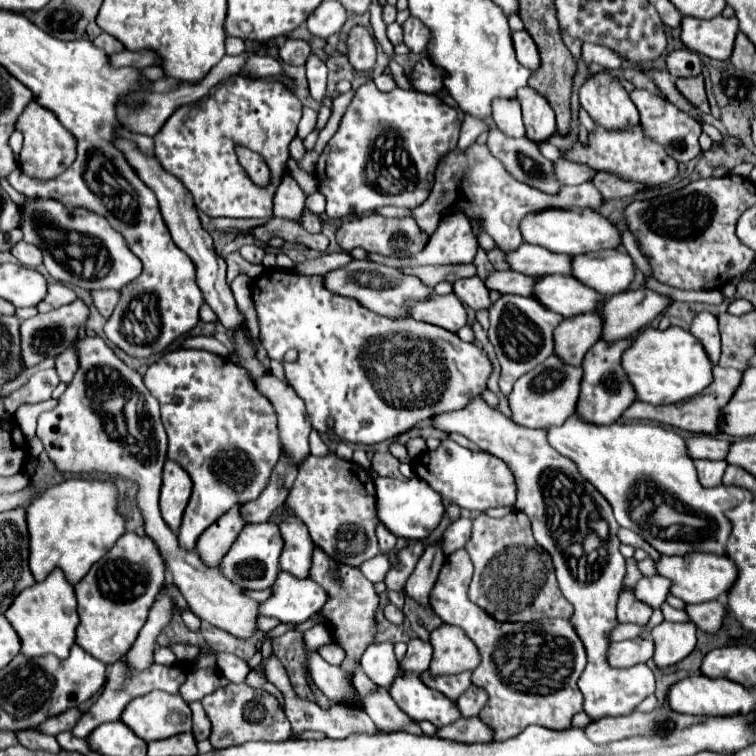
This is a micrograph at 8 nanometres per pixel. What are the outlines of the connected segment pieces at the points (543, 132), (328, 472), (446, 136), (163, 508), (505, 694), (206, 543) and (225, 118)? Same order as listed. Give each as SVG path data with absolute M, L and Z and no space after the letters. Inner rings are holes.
M528 86L518 92L518 100L522 106L526 138L536 144L546 142L556 132L554 110L550 110L550 104L546 104L546 100L542 100L542 96L532 92Z
M334 452L326 456L306 456L284 510L276 512L274 522L280 524L284 512L286 516L296 516L304 522L312 542L340 564L358 568L362 562L380 554L376 540L378 518L374 480L362 466L338 458Z
M366 82L362 84L346 114L342 116L342 122L340 122L340 128L338 132L332 136L332 140L326 144L324 152L322 152L322 160L316 168L316 176L318 176L318 190L326 196L326 214L330 218L344 218L348 214L364 214L364 212L374 212L374 208L380 208L380 206L404 206L404 208L416 208L418 204L422 204L422 200L426 200L428 192L430 192L430 180L434 180L434 164L438 164L438 156L444 156L446 152L450 152L450 148L456 148L456 142L458 142L458 132L460 132L460 122L456 118L456 110L446 106L444 102L440 102L436 96L428 96L428 94L420 94L420 92L414 92L414 90L402 90L402 88L396 88L392 92L380 92L376 88L374 82Z
M166 460L162 472L162 490L160 490L160 512L172 532L180 528L184 508L192 494L192 480L186 470L174 462Z
M458 550L454 552L454 556L446 558L440 570L440 582L436 582L434 590L430 592L430 606L444 624L462 628L468 634L468 638L476 644L482 656L480 666L474 668L472 672L472 684L480 686L488 694L488 702L480 710L478 718L494 732L494 740L498 742L518 736L530 724L538 724L548 730L570 728L574 714L582 712L582 692L576 682L586 666L586 650L574 630L574 624L570 620L544 620L544 628L540 628L540 622L498 624L494 618L480 612L480 608L468 600L466 592L470 580L472 580L472 560L466 550Z
M236 504L198 538L196 550L202 560L210 566L218 566L244 526L246 520L240 516L240 504Z
M234 76L234 82L224 82L218 86L212 98L204 98L192 106L178 108L172 120L162 126L162 132L154 136L156 158L164 166L166 172L176 176L192 194L194 204L200 212L208 214L210 218L228 216L228 218L270 218L272 216L272 200L274 192L282 180L286 170L286 162L290 158L290 142L296 136L298 122L302 118L302 102L298 96L280 80L242 80ZM236 146L246 146L258 154L262 154L270 166L272 182L268 188L258 188L240 166L236 156Z

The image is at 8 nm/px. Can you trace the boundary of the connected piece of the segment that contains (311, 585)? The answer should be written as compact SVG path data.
M286 572L278 574L272 590L272 598L262 602L262 614L276 616L286 624L306 622L312 614L320 612L328 600L326 590L314 580L294 580L294 576L286 576Z

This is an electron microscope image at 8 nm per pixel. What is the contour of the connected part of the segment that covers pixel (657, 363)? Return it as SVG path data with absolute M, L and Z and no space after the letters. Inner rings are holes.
M670 326L666 332L660 332L658 328L646 328L638 332L634 344L624 352L622 364L634 384L638 400L654 406L698 396L714 380L714 364L710 362L702 342L698 342L688 330L682 330L680 326Z

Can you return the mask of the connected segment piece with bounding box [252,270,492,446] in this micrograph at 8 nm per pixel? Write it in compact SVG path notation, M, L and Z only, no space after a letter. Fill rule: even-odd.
M264 270L264 274L258 280L254 280L252 298L254 298L254 306L256 306L256 312L258 312L258 320L260 320L260 340L262 340L262 346L266 348L266 352L268 352L268 356L272 360L278 360L278 362L284 364L284 372L286 372L288 384L304 400L310 424L320 434L326 434L330 430L326 420L334 418L332 432L340 440L354 442L354 444L366 444L366 446L384 442L388 438L394 438L394 436L410 430L418 422L428 420L428 418L432 418L436 414L464 408L464 404L470 400L470 396L480 396L482 394L482 388L486 388L486 380L492 374L492 362L488 360L486 352L482 352L482 348L478 348L474 342L462 342L456 334L446 332L444 328L438 328L438 326L418 324L414 320L392 320L392 318L386 318L386 316L378 316L374 312L366 312L366 308L354 304L352 300L346 300L342 296L334 296L332 292L326 292L326 288L322 288L322 276L296 276L292 272L282 272L282 270ZM290 348L296 348L300 352L296 362L286 362L284 360L284 354Z

